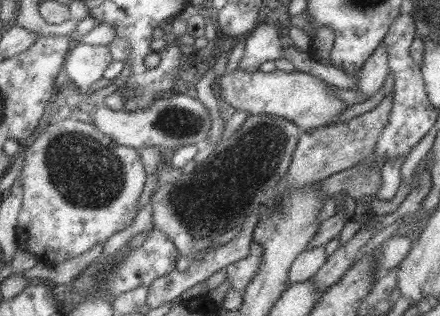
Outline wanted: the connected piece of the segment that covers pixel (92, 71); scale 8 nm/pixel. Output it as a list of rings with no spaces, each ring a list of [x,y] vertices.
[[[75,42],[66,54],[62,71],[66,73],[70,83],[80,89],[88,89],[94,81],[102,78],[104,70],[111,61],[108,45]]]

